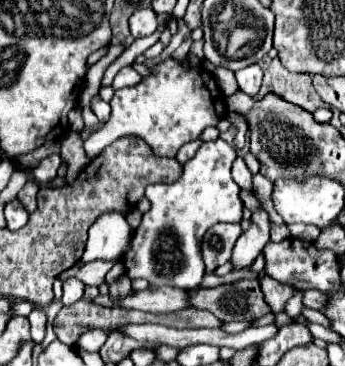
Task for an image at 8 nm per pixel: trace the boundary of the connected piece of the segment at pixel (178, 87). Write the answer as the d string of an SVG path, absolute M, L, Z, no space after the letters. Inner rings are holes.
M188 54L188 64L190 66L186 68L182 60L166 58L164 62L152 66L150 76L142 78L140 84L116 90L110 101L110 119L84 140L88 158L96 158L104 148L122 136L138 136L152 146L156 156L174 158L182 144L196 140L204 128L216 126L220 118L226 116L224 98L216 86L216 80L210 78L208 70L202 66L202 60L196 54ZM212 82L216 90L216 104Z

